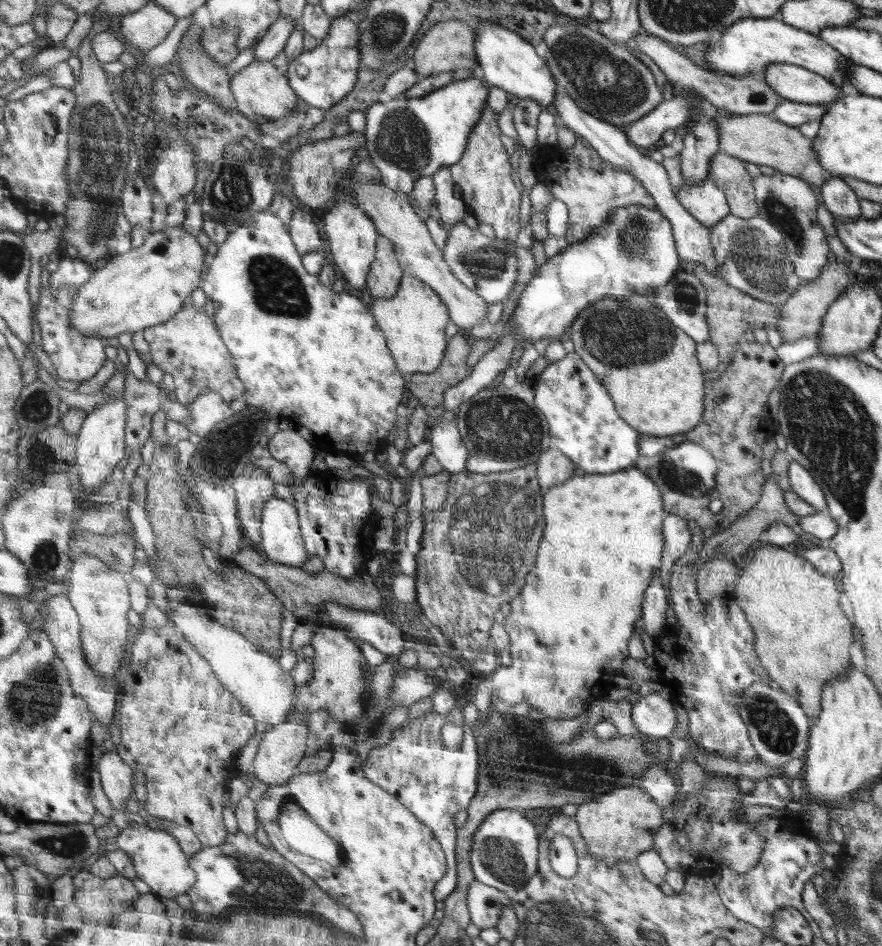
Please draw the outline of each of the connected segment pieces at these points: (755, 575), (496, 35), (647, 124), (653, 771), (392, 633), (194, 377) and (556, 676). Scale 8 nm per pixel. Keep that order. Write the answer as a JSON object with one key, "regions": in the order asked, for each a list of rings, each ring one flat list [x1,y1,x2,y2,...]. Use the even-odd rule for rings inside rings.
{"regions":[[[759,544,759,547,754,546,753,548,754,552,752,552,752,558,746,562,746,566,740,567,735,588,731,591,729,596,732,597,736,604,744,611,746,621,748,621,748,623,754,622,754,624,750,624,754,632,758,630,758,632,756,632,758,638,756,638,757,642,755,642,757,656,762,666,765,667,773,678,773,685,779,690,782,690,783,693,792,696,792,698,800,704,800,707,803,708,807,716,814,720,821,714,821,695,824,693,825,687,830,681,836,680,836,678,846,678,846,672,852,668,850,654,848,654,848,650,850,650,850,646,852,646,852,642,854,642,854,640,852,640,852,636,854,636,854,634,852,634,852,622,846,618,846,614,844,614,844,612,840,610,840,606,838,606,838,596,840,596,840,592,836,590,836,580,830,576,823,575,812,563,804,560,801,553,792,554,792,552,788,552,788,548,778,547,776,545]],[[484,19,484,22,480,21,480,24,478,26,473,25,473,27,477,28,477,58,479,59,480,68,479,68,479,75,486,79,487,85,492,87,499,87,503,89,504,91,508,93,512,93,517,95,520,99,522,98,532,98,533,100,536,100,543,109,550,110,550,107,553,103,553,98,556,98,556,84,555,81,552,79,551,73,548,71,548,66,546,66,545,59,541,58,536,54,536,51,534,49,534,45,526,41,525,39,522,39,518,33,509,30,507,28,504,28,504,26,498,26,498,24,494,24,494,22,490,22,490,20]],[[667,94,666,100,654,111,627,125,624,134,636,147,653,149,662,143,665,130,676,129,689,120,693,106,693,101,682,94]],[[662,762,650,765,646,772,642,773,642,781,639,784,652,798,655,798,658,806,670,807,674,802,674,794,677,794,678,786,674,778]],[[326,603,322,618,326,623,351,632,357,640,372,644,376,650,391,657,404,651,402,631,379,612,362,611,340,604]],[[189,300,185,308,172,320,144,330,144,335,151,346,154,363,164,372,169,372,174,376,176,388,175,398,180,403,188,405,194,402,198,397,202,396,202,393,206,392,206,389,210,389,210,387,214,387,228,402,238,399,238,396,244,392,245,388,242,388,243,382,238,380,237,360,226,344,221,329,217,325,217,321,212,316,208,316,204,308,196,308,193,301]],[[636,467,610,474,574,475,570,480,543,491,542,512,545,528,540,539,540,548,537,550,536,566,528,573,528,580,526,580,526,586,522,588,522,593,518,594,513,604,510,604,512,612,507,618,507,623,503,625,510,635,512,664,499,666,494,674,477,677,473,681,475,691,470,702,474,703,478,710,482,710,489,707,489,700,494,696,512,705,529,703,532,708,542,712,546,718,573,719,585,712,585,709,594,701,608,697,608,694,615,689,612,685,614,677,622,675,624,659,629,657,628,643,635,633,634,623,641,618,644,611,645,591,649,589,661,569,661,559,664,557,665,549,664,520,667,512,661,487,649,475,642,473]]]}

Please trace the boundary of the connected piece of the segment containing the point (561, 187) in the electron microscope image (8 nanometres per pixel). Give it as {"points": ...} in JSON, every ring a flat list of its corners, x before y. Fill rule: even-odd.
{"points":[[580,136,576,144,567,150,558,146,542,147,532,154,532,161,538,172,539,181,544,181,554,199,561,200,568,210,568,230,566,238,570,244,585,241,605,225,618,209,639,205,640,207,657,209,656,199,650,196,645,185,628,171,618,170,602,159,589,143]]}

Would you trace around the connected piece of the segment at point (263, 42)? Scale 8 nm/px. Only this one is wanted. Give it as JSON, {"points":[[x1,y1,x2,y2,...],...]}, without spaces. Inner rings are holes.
{"points":[[279,17,272,28,258,41,254,48,254,60,271,61,281,50,285,50,288,37,292,36,298,20]]}

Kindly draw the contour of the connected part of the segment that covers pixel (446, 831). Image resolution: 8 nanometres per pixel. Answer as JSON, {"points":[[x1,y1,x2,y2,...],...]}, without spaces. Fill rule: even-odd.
{"points":[[454,707,446,714,430,710,421,717,408,719,408,722,398,730,398,740,378,746,377,749,368,753,366,760,363,760,366,778,404,803,418,819,430,827,430,831,440,840,448,872,437,882,434,889,434,898,439,901,457,889,457,856,454,856,457,833,452,816,458,810,469,808,470,801,476,794,478,780,478,756,476,756,474,732,464,724,462,727,464,752,448,752,448,748,442,744,442,738,440,738,440,730,444,724,448,724,448,718,451,723,457,725,462,720,460,708]]}

